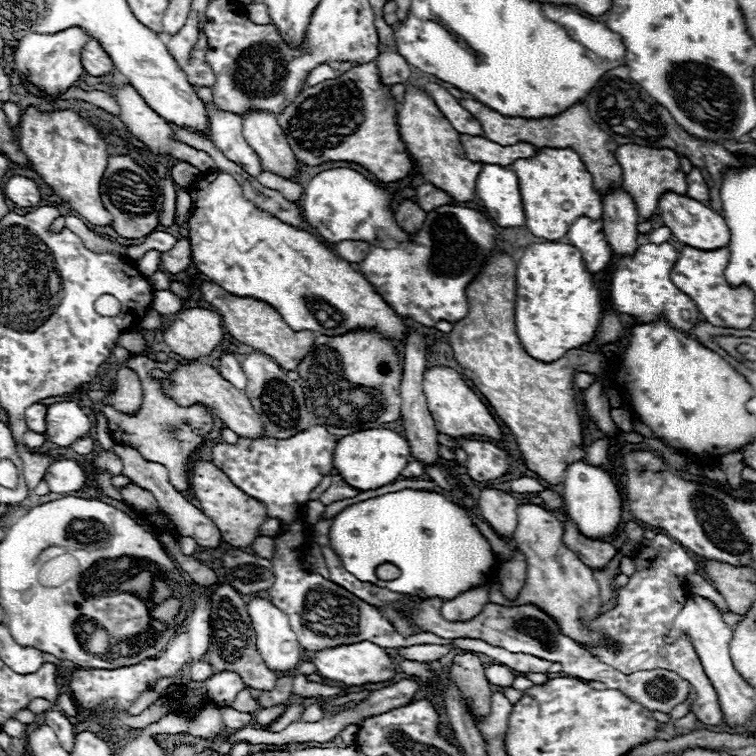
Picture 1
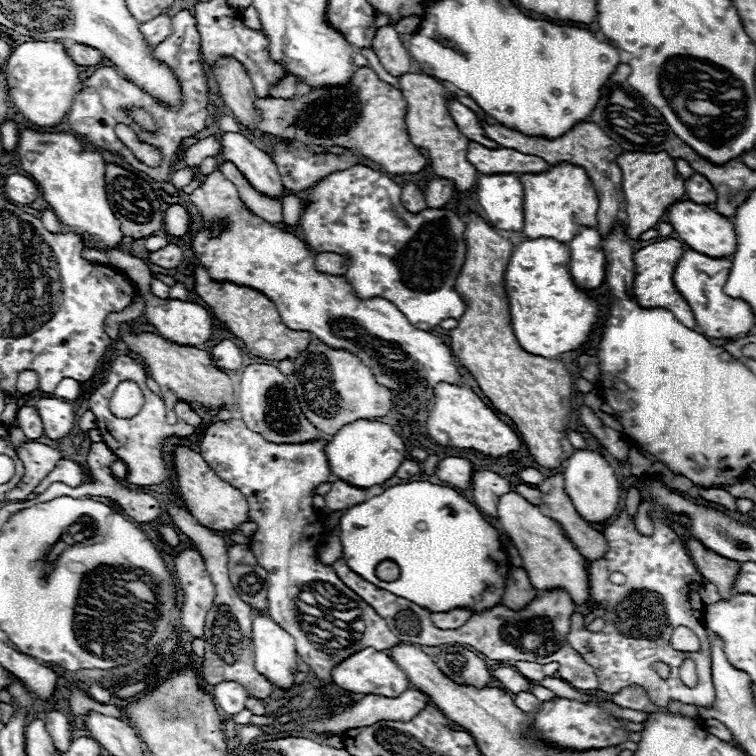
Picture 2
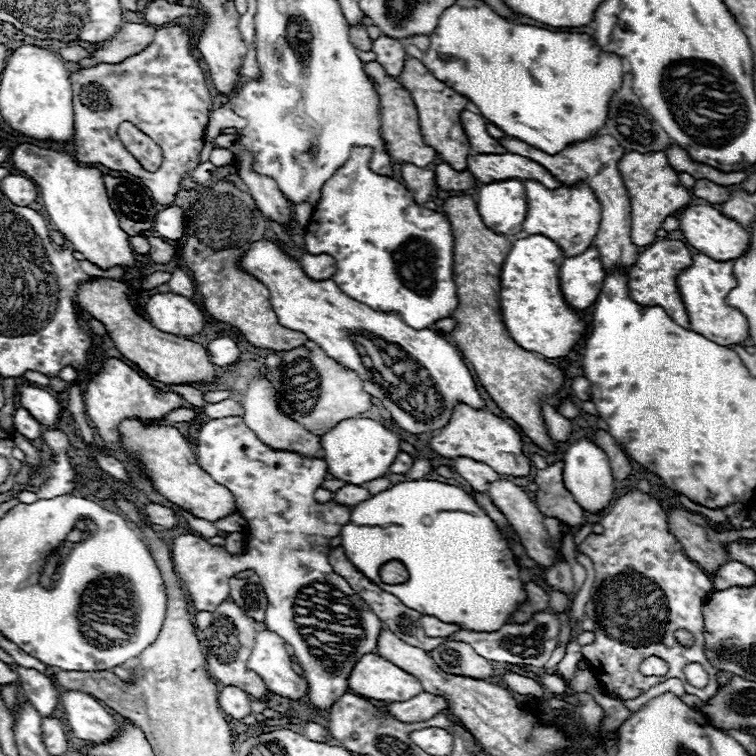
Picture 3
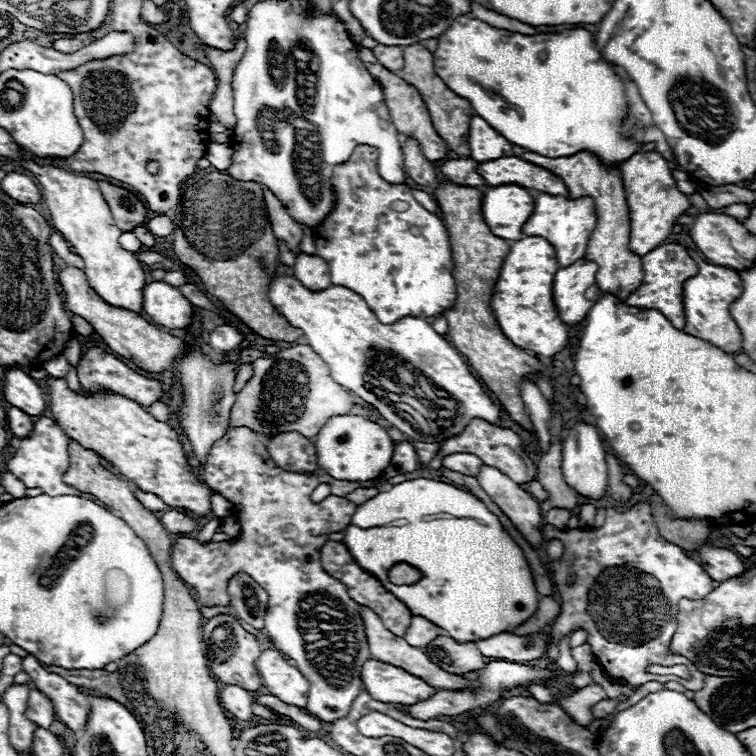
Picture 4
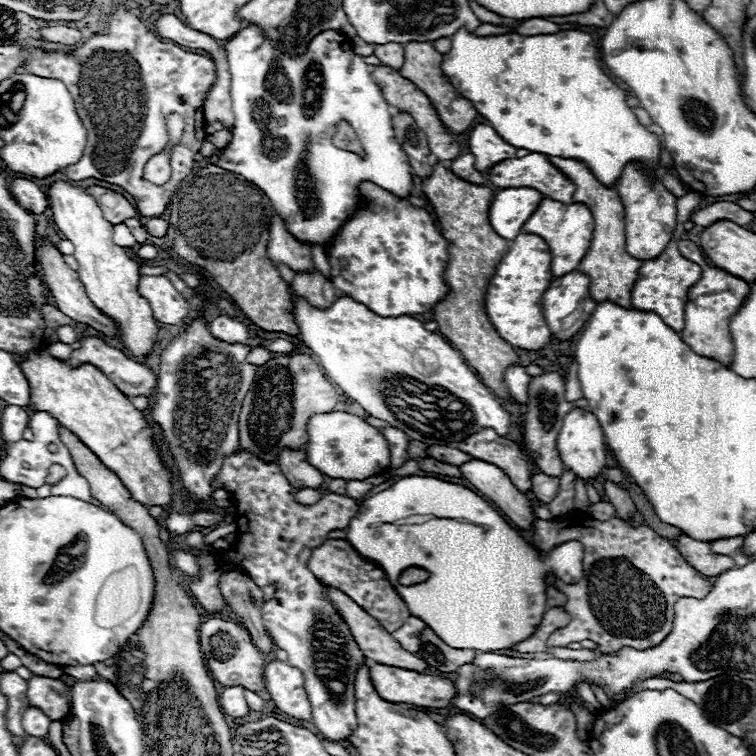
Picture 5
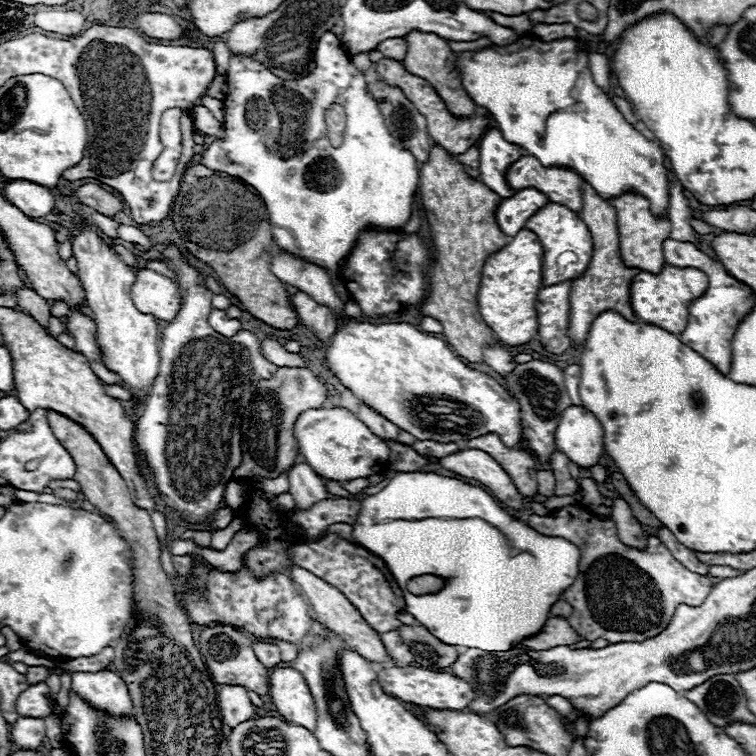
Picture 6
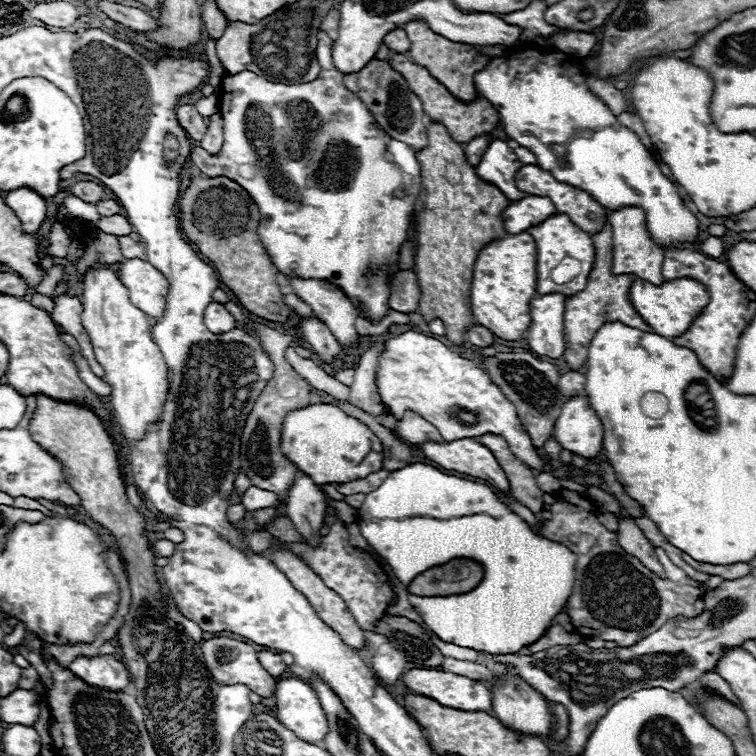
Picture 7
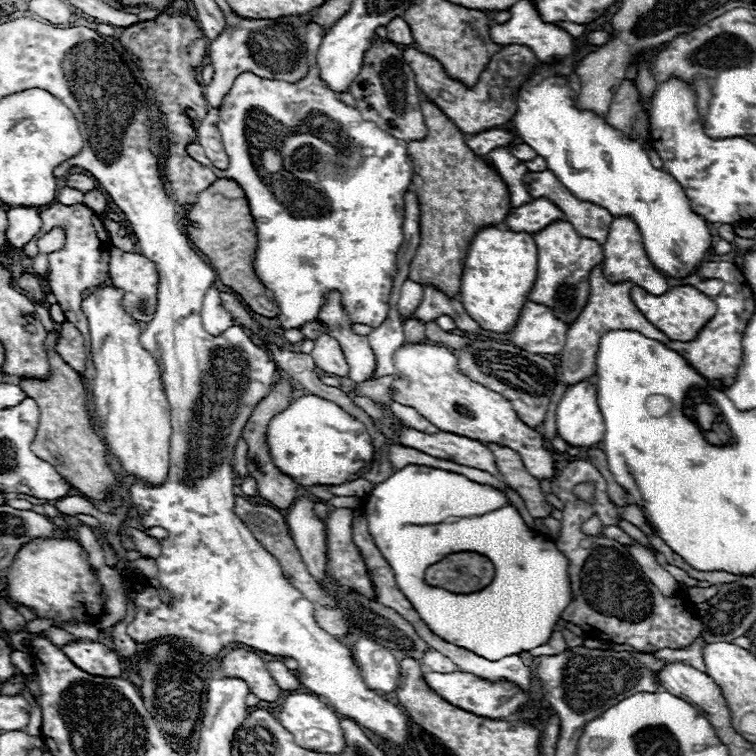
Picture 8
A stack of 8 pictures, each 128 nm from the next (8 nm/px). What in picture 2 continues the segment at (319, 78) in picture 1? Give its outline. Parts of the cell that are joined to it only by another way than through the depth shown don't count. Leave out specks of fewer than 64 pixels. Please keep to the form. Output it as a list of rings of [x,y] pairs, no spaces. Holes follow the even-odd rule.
[[[286,76],[276,88],[272,88],[272,96],[276,96],[276,98],[292,98],[300,84],[302,84],[302,78]]]

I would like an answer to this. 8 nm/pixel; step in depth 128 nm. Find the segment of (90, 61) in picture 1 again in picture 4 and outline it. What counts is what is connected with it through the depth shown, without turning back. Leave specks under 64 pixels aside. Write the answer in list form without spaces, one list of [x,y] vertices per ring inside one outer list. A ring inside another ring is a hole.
[[[62,38],[62,40],[56,40],[52,44],[52,48],[58,52],[64,52],[64,54],[72,54],[72,52],[84,48],[84,44],[80,40],[74,40],[74,38]]]

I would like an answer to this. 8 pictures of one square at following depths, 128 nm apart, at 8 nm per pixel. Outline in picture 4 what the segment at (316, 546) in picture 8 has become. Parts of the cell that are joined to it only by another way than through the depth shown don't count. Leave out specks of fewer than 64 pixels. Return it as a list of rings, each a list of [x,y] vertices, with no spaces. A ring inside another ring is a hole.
[[[278,432],[266,442],[268,454],[284,470],[318,470],[314,442],[298,432]]]

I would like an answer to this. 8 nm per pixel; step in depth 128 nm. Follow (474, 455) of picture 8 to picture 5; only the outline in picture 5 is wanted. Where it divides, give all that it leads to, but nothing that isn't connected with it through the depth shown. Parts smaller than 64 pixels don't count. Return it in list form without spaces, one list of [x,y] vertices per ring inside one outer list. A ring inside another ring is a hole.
[[[470,460],[460,466],[460,472],[464,474],[466,480],[470,480],[484,496],[488,496],[518,530],[530,530],[536,516],[530,498],[520,492],[500,470],[498,466],[484,462],[484,460]]]

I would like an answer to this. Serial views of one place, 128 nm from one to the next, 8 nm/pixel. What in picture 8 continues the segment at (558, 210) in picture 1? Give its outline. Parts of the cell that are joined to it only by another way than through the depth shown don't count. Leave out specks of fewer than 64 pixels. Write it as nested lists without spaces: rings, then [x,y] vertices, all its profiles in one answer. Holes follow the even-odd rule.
[[[556,220],[536,232],[534,242],[538,246],[538,276],[528,298],[532,298],[532,302],[544,302],[546,306],[552,306],[556,310],[556,316],[570,324],[572,320],[576,320],[588,300],[590,286],[586,280],[590,276],[590,270],[604,260],[602,246],[596,240],[580,236],[566,220]],[[560,264],[564,266],[562,270],[556,268]]]

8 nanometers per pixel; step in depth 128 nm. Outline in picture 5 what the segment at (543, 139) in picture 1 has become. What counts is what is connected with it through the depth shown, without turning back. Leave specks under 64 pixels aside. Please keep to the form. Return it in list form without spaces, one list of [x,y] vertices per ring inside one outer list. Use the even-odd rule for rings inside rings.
[[[548,156],[550,164],[556,166],[564,176],[568,176],[572,180],[572,184],[576,186],[574,190],[574,202],[584,202],[594,218],[594,232],[592,232],[592,244],[586,252],[586,256],[582,258],[578,270],[586,272],[590,276],[590,296],[596,302],[604,302],[604,300],[612,300],[618,306],[628,308],[630,306],[630,290],[634,288],[636,280],[638,280],[638,270],[642,266],[642,260],[630,256],[626,252],[626,232],[624,232],[624,204],[616,192],[616,188],[608,188],[604,184],[600,184],[594,174],[590,172],[590,168],[580,162],[580,160],[572,160],[572,158],[552,158]]]

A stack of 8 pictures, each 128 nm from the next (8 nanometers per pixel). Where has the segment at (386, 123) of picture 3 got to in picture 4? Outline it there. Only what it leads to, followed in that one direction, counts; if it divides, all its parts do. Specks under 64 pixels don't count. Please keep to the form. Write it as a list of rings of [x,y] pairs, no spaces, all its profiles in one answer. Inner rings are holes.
[[[366,64],[368,72],[372,74],[372,78],[382,86],[382,92],[384,92],[384,102],[390,110],[390,118],[392,118],[392,124],[394,128],[404,134],[404,136],[410,136],[418,142],[422,154],[426,160],[430,162],[436,162],[436,160],[442,160],[446,156],[446,142],[436,134],[432,122],[430,122],[430,116],[428,116],[428,110],[418,94],[418,90],[410,84],[406,84],[402,78],[398,78],[394,72],[386,70],[382,64]]]

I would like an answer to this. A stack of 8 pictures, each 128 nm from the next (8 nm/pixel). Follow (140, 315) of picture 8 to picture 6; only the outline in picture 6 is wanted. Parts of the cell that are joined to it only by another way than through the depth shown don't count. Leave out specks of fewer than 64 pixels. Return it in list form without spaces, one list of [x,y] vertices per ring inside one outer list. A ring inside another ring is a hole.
[[[136,270],[136,284],[132,288],[132,300],[140,312],[152,314],[158,320],[172,322],[182,306],[182,294],[176,282],[154,270]]]

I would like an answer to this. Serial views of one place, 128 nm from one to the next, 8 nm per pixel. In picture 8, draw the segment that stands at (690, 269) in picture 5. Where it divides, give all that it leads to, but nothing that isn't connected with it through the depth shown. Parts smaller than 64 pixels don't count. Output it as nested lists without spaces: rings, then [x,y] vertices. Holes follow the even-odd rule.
[[[632,286],[630,296],[632,296],[632,302],[636,304],[636,308],[648,318],[648,322],[652,322],[670,340],[688,342],[688,340],[696,338],[700,328],[716,312],[716,304],[706,294],[702,294],[698,288],[694,288],[694,286],[676,286],[676,288],[670,288],[668,292],[664,292],[662,296],[654,296],[654,294],[648,294],[640,286]]]

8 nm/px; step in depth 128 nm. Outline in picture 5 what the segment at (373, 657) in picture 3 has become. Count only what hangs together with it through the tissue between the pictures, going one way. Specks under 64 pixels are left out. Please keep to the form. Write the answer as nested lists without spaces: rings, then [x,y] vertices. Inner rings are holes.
[[[370,664],[370,680],[374,684],[374,690],[384,698],[386,702],[396,704],[412,704],[412,706],[428,706],[428,708],[444,708],[450,704],[452,696],[456,694],[454,684],[442,676],[434,674],[418,674],[414,670],[404,670],[396,666],[386,664]]]

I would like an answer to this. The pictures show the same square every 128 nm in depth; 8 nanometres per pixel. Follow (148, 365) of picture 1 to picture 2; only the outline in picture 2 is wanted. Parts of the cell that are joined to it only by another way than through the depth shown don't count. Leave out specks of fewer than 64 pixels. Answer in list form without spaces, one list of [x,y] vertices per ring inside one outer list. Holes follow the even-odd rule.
[[[118,356],[116,362],[110,366],[108,370],[108,380],[106,384],[102,384],[88,402],[90,410],[96,414],[96,424],[98,430],[102,434],[102,440],[108,444],[108,448],[128,466],[128,480],[132,484],[138,486],[148,486],[148,484],[162,484],[162,480],[168,480],[172,476],[172,468],[168,466],[168,462],[164,460],[164,442],[172,436],[192,436],[200,426],[202,426],[202,418],[184,404],[176,406],[176,414],[178,414],[178,424],[168,424],[166,422],[166,410],[164,410],[164,402],[158,394],[154,394],[148,386],[146,386],[146,368],[140,360],[134,360],[130,356]],[[120,380],[134,380],[142,392],[144,392],[144,406],[140,410],[138,416],[130,418],[130,420],[122,420],[112,416],[112,412],[108,410],[108,400],[116,390],[116,384]]]

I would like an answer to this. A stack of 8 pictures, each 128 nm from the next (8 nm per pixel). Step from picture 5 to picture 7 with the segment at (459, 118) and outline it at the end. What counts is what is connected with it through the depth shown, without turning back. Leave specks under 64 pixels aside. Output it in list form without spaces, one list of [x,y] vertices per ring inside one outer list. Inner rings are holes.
[[[416,20],[416,22],[404,24],[402,28],[406,30],[406,34],[410,38],[410,44],[412,44],[410,50],[408,50],[408,60],[414,62],[414,64],[424,66],[442,86],[448,88],[448,92],[456,100],[460,100],[464,104],[474,102],[476,100],[476,88],[472,86],[472,78],[474,78],[474,74],[478,70],[482,70],[486,66],[486,62],[490,58],[478,54],[478,50],[474,46],[470,46],[470,44],[458,44],[458,42],[452,42],[452,40],[432,32],[426,22]]]

